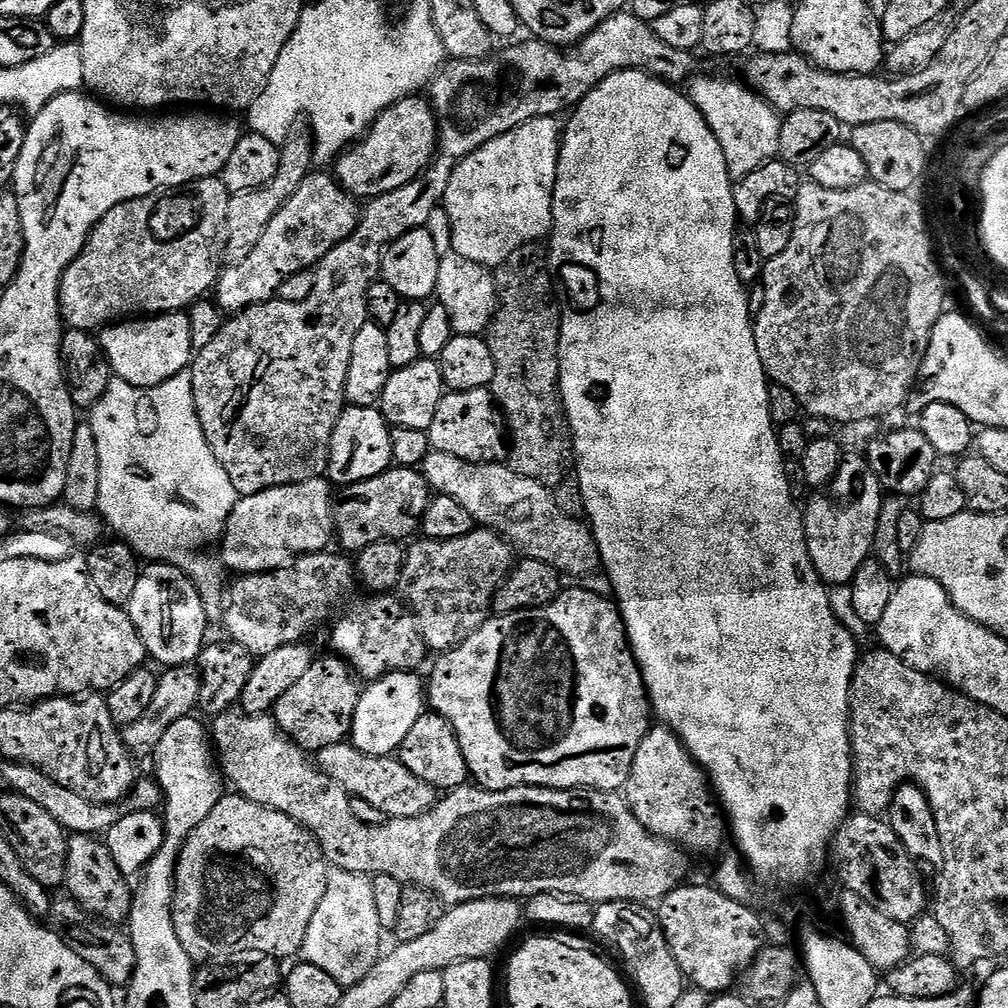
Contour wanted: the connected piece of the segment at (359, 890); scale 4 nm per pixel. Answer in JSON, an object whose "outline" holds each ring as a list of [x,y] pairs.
{"outline":[[[336,870],[329,875],[326,894],[322,894],[322,902],[318,902],[314,918],[310,918],[310,930],[306,930],[306,942],[302,942],[298,956],[303,963],[326,970],[334,982],[348,988],[362,982],[380,959],[380,935],[371,879],[362,872]]]}

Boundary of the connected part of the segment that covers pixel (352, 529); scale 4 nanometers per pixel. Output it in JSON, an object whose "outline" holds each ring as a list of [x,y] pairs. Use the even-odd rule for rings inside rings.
{"outline":[[[393,466],[378,474],[378,478],[345,484],[335,493],[332,506],[335,539],[352,554],[359,554],[363,548],[379,540],[407,541],[417,535],[429,499],[430,489],[424,473],[414,468]]]}

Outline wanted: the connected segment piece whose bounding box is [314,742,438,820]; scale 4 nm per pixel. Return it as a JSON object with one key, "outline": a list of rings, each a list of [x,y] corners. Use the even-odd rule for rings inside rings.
{"outline":[[[351,742],[326,746],[314,756],[316,765],[338,786],[348,791],[349,796],[362,798],[370,806],[382,810],[386,818],[401,820],[428,812],[435,806],[438,790],[412,774],[395,756],[375,756],[358,750]]]}

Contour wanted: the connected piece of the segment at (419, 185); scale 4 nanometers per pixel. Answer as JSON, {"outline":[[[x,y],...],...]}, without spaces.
{"outline":[[[621,10],[610,18],[606,18],[590,35],[583,36],[579,44],[569,47],[567,50],[561,50],[557,45],[548,44],[544,40],[527,39],[522,41],[521,44],[516,44],[517,42],[509,43],[507,45],[509,48],[504,48],[501,52],[500,49],[493,51],[492,55],[486,57],[485,60],[449,59],[444,67],[437,72],[430,85],[430,93],[432,92],[430,103],[436,112],[436,118],[440,125],[440,143],[436,159],[428,165],[428,168],[422,175],[414,178],[414,182],[406,182],[406,186],[398,186],[398,190],[390,190],[381,196],[371,197],[363,205],[360,213],[360,223],[352,231],[350,238],[338,242],[338,246],[334,246],[334,250],[330,250],[330,254],[326,254],[326,258],[322,258],[320,263],[316,265],[314,269],[316,274],[314,294],[310,294],[310,298],[306,298],[306,302],[282,302],[279,298],[273,298],[264,304],[255,304],[245,308],[243,312],[237,312],[231,318],[225,319],[222,330],[218,330],[218,338],[214,338],[214,342],[210,342],[210,346],[199,349],[195,353],[190,365],[190,371],[192,374],[194,406],[198,414],[198,422],[206,434],[206,442],[210,446],[214,458],[218,458],[222,470],[226,470],[226,474],[230,474],[230,482],[240,496],[249,496],[250,494],[258,494],[262,490],[270,490],[278,486],[314,480],[323,477],[327,473],[328,459],[330,458],[330,442],[334,438],[334,426],[341,414],[344,413],[346,407],[344,387],[346,386],[346,374],[350,370],[350,353],[354,350],[354,337],[357,336],[358,330],[362,330],[364,324],[369,323],[367,292],[373,283],[381,279],[380,267],[384,261],[384,251],[398,238],[402,238],[402,234],[406,234],[415,228],[428,228],[431,225],[434,210],[441,207],[446,194],[446,186],[450,186],[450,178],[460,161],[465,160],[470,154],[474,154],[474,150],[486,146],[486,142],[490,142],[494,138],[498,138],[518,126],[522,126],[528,120],[542,118],[543,116],[559,117],[561,115],[560,111],[563,108],[568,108],[567,110],[575,109],[576,105],[586,98],[586,94],[590,94],[590,90],[597,88],[601,82],[606,78],[610,78],[610,74],[615,72],[645,72],[654,78],[666,81],[668,84],[680,86],[691,80],[697,71],[695,60],[697,57],[693,53],[686,50],[674,50],[674,46],[662,42],[662,38],[658,38],[658,34],[654,34],[651,23],[638,18],[630,10]]]}

